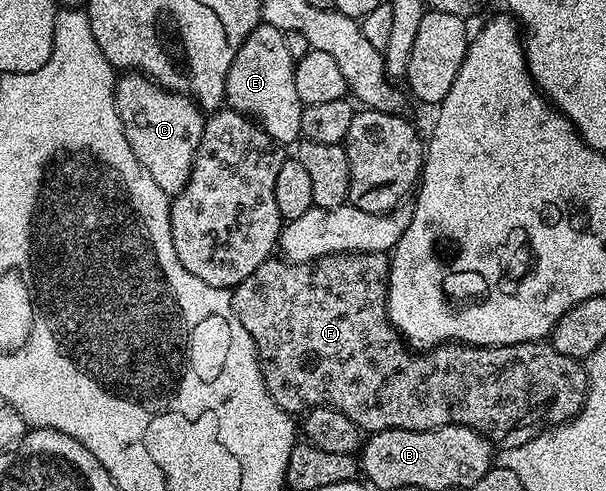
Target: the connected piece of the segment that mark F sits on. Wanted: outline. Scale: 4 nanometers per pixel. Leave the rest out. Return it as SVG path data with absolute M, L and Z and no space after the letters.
M343 252L311 260L309 264L289 264L283 258L269 258L266 262L262 262L262 266L258 266L258 270L254 270L254 274L250 274L250 278L246 278L236 288L231 289L234 315L238 318L238 322L242 322L242 326L246 326L246 334L250 334L256 347L256 354L260 357L260 373L266 382L266 390L283 412L303 414L309 408L333 408L346 414L350 422L354 422L368 434L391 428L434 430L438 426L461 424L470 430L481 432L492 441L493 445L513 448L530 442L530 438L534 438L546 428L555 428L558 424L574 419L582 410L584 400L588 396L588 373L585 365L574 358L566 358L566 354L558 354L558 350L554 350L548 342L527 340L514 346L497 348L475 348L472 344L453 342L431 349L430 354L413 354L400 333L388 321L388 261L389 257L383 252Z

